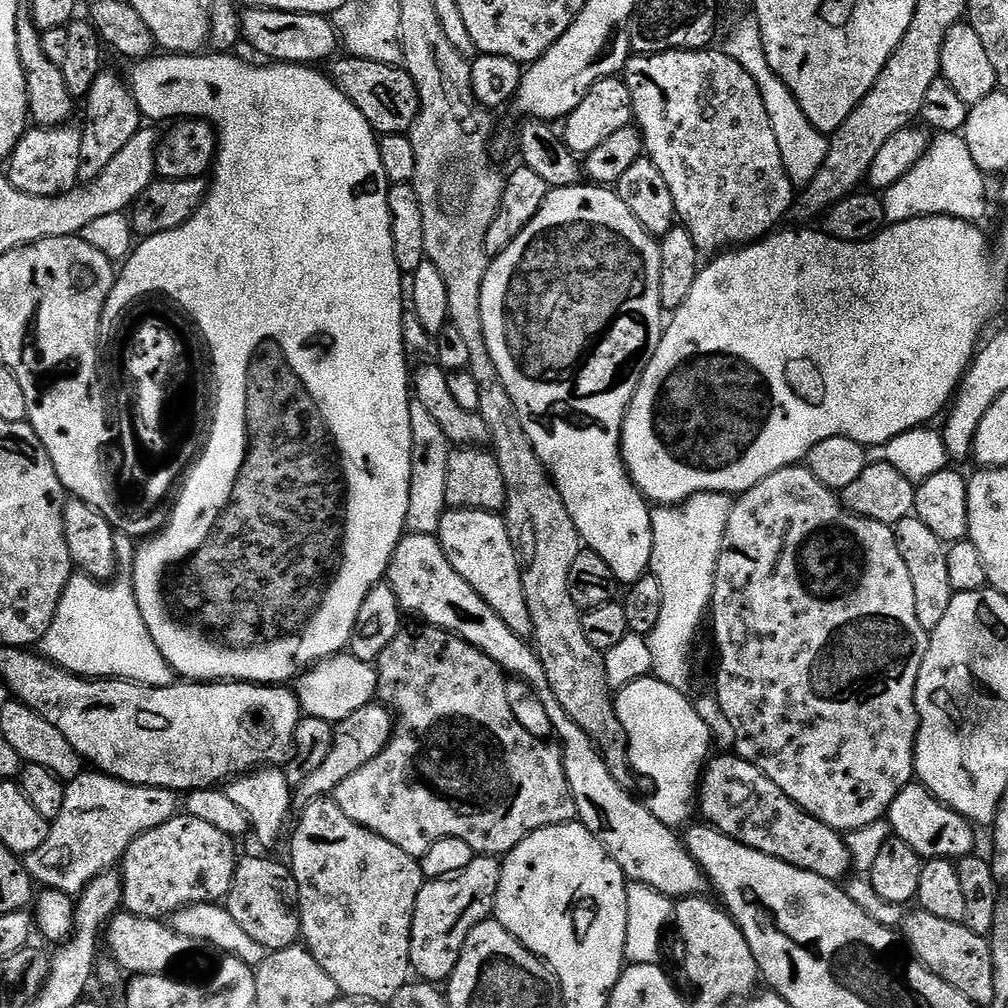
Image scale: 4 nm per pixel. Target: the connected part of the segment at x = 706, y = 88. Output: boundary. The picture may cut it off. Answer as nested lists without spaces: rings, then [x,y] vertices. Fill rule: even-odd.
[[[701,50],[699,52],[654,52],[651,54],[629,55],[624,66],[622,79],[632,95],[632,114],[635,127],[640,129],[644,137],[644,151],[647,159],[658,166],[666,186],[670,186],[670,198],[674,198],[674,210],[679,223],[690,230],[690,238],[694,238],[694,246],[701,254],[719,254],[737,246],[751,244],[771,233],[784,215],[794,208],[794,189],[786,174],[786,166],[782,166],[782,153],[778,151],[778,138],[774,138],[774,126],[770,126],[770,114],[766,114],[766,102],[762,102],[762,94],[758,90],[758,82],[734,62],[723,50]]]

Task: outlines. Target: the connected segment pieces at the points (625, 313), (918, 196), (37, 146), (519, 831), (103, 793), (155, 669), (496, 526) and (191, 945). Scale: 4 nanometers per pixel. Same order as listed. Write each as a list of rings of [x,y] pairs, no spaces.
[[[578,182],[569,188],[553,188],[549,191],[546,202],[542,202],[542,210],[534,214],[534,222],[502,250],[502,254],[489,263],[488,273],[482,282],[482,330],[486,338],[486,346],[490,350],[490,358],[494,358],[494,366],[498,366],[498,374],[502,378],[502,386],[510,394],[510,402],[514,402],[514,410],[522,422],[522,430],[530,438],[538,458],[550,473],[552,483],[558,494],[562,494],[562,502],[566,502],[566,510],[570,510],[570,518],[574,518],[574,526],[586,545],[587,551],[597,552],[614,570],[614,578],[624,586],[633,584],[649,571],[652,563],[652,514],[649,501],[636,489],[636,484],[624,466],[624,457],[620,447],[620,438],[624,431],[624,414],[628,411],[628,403],[634,398],[638,382],[650,362],[654,358],[654,350],[658,350],[658,342],[664,337],[666,327],[666,309],[660,301],[660,246],[657,237],[651,236],[630,214],[626,202],[617,192],[608,186],[593,186],[588,182]]]
[[[941,132],[931,137],[928,153],[911,168],[894,186],[883,189],[884,218],[888,224],[913,220],[919,216],[953,216],[959,220],[980,222],[988,212],[988,188],[984,185],[985,173],[980,171],[970,155],[963,135],[954,132]]]
[[[32,126],[25,131],[24,137],[7,161],[8,181],[19,192],[35,196],[63,196],[77,183],[80,175],[80,134],[79,127],[61,126],[41,128]]]
[[[420,626],[420,629],[415,632],[414,629],[405,627],[386,646],[386,650],[382,650],[374,667],[376,694],[379,703],[392,709],[395,716],[394,727],[388,743],[385,744],[382,751],[373,760],[366,762],[366,766],[362,766],[362,770],[358,770],[358,774],[350,774],[350,778],[346,778],[346,782],[342,782],[336,788],[334,799],[336,805],[342,810],[342,814],[346,814],[346,818],[358,822],[362,827],[368,828],[382,838],[386,838],[386,842],[394,842],[394,846],[398,846],[398,850],[406,850],[406,854],[417,858],[424,856],[430,845],[442,838],[462,838],[462,842],[467,842],[473,853],[503,858],[514,850],[514,846],[518,846],[518,842],[522,842],[530,834],[534,834],[546,826],[567,824],[577,819],[574,798],[564,769],[564,753],[559,743],[549,742],[547,739],[522,730],[522,726],[518,726],[518,722],[514,718],[514,710],[510,710],[510,702],[506,702],[508,680],[505,673],[489,656],[482,654],[482,650],[470,646],[465,640],[450,638],[448,633],[441,628]]]
[[[84,770],[73,780],[67,781],[64,789],[62,810],[51,820],[46,834],[46,842],[38,850],[26,857],[28,872],[41,889],[53,888],[69,894],[79,894],[98,874],[109,871],[119,865],[124,851],[146,830],[170,822],[178,814],[176,808],[177,793],[165,788],[151,788],[141,784],[127,784],[115,776],[108,776],[99,770]]]
[[[83,574],[72,575],[58,602],[54,622],[50,622],[50,630],[46,630],[44,635],[42,652],[59,668],[76,676],[131,680],[132,683],[144,684],[147,688],[161,688],[174,682],[172,668],[166,658],[162,658],[158,646],[154,646],[154,638],[150,638],[150,630],[146,630],[146,622],[142,622],[142,614],[134,598],[132,578],[128,574],[117,575],[111,582],[101,582]]]
[[[448,508],[435,537],[442,546],[442,554],[450,558],[450,566],[474,586],[482,602],[486,602],[514,634],[531,637],[531,616],[523,593],[522,561],[507,533],[503,515],[477,508]]]
[[[121,910],[106,925],[107,955],[119,966],[121,973],[132,976],[158,976],[169,971],[175,960],[191,954],[198,948],[198,942],[186,934],[178,934],[163,919],[155,920],[139,916],[127,910]]]

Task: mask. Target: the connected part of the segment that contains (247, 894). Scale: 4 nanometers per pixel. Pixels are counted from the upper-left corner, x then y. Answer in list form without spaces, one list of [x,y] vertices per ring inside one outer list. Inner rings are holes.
[[[248,856],[237,859],[234,882],[226,897],[230,918],[242,926],[242,930],[265,953],[286,950],[301,939],[302,918],[300,917],[300,895],[298,882],[287,863],[267,860],[264,856]]]

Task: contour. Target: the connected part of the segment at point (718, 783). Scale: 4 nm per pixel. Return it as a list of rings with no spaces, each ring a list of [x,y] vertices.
[[[741,756],[709,759],[698,789],[698,812],[711,827],[734,838],[734,842],[810,870],[810,874],[840,882],[853,871],[845,837],[802,810],[759,766]]]

